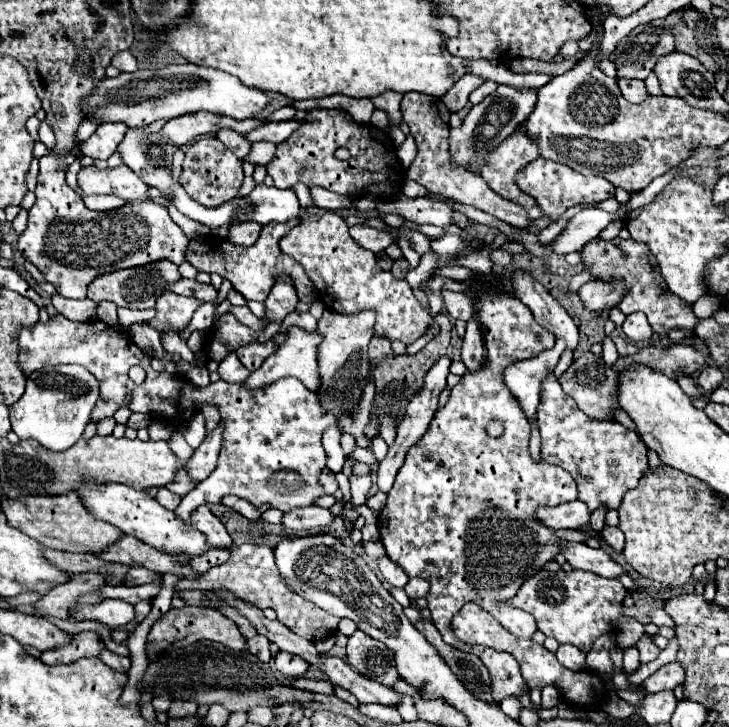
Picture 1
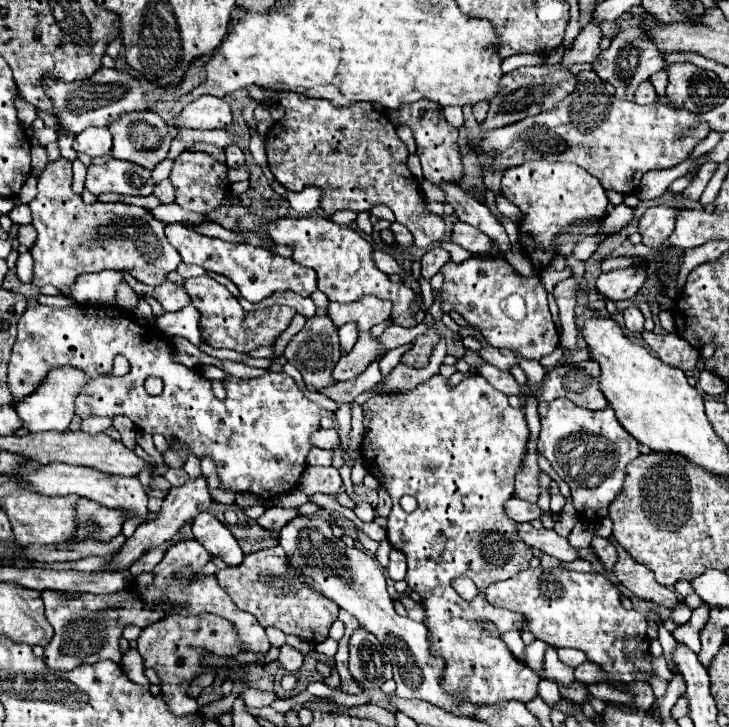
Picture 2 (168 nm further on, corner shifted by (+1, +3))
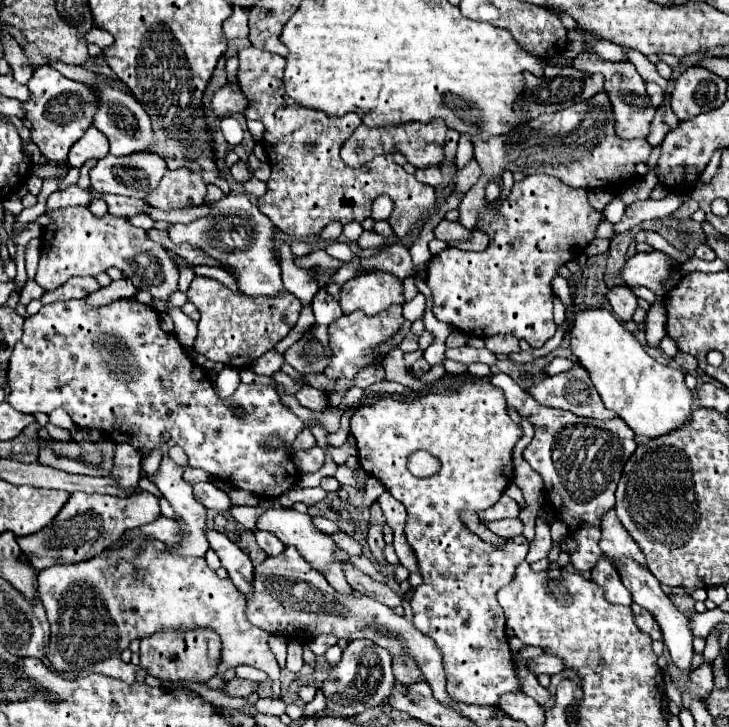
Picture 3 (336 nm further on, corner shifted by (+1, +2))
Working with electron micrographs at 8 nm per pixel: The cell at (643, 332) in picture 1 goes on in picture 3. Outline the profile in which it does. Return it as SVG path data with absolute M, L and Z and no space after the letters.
M618 286L614 290L608 290L608 300L610 300L610 304L612 304L612 308L620 320L624 320L624 322L632 320L634 310L638 306L638 298L632 294L630 288Z

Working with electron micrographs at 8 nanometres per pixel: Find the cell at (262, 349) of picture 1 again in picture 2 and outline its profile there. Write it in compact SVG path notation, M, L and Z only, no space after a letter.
M208 275L188 279L184 283L184 289L190 295L194 307L200 311L200 337L202 341L208 341L212 347L226 347L238 353L250 353L252 349L262 347L262 345L270 347L274 345L276 337L288 329L292 317L296 315L296 309L282 307L282 305L264 307L256 311L244 311L238 299L232 297L232 293L224 285L216 283Z

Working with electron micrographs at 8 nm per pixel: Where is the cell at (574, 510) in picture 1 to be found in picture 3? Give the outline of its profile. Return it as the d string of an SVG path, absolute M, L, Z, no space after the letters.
M502 496L500 502L496 502L492 508L484 510L478 514L482 520L502 520L502 518L518 518L520 516L520 506L516 500L510 496Z

